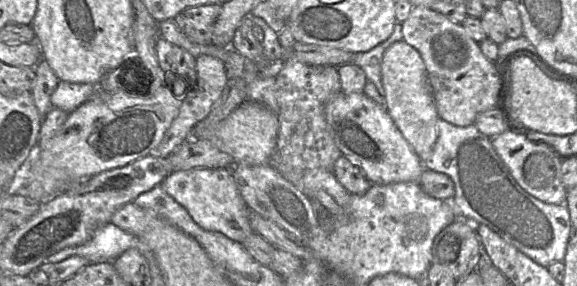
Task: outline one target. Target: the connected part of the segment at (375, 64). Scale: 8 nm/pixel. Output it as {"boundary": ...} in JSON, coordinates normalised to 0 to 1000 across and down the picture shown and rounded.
{"boundary":[[[686,80],[678,126],[648,164],[638,182],[615,185],[612,224],[622,231],[636,266],[636,276],[645,283],[657,329],[667,346],[667,311],[662,283],[662,210],[672,168],[685,147],[698,140],[698,80]]]}

